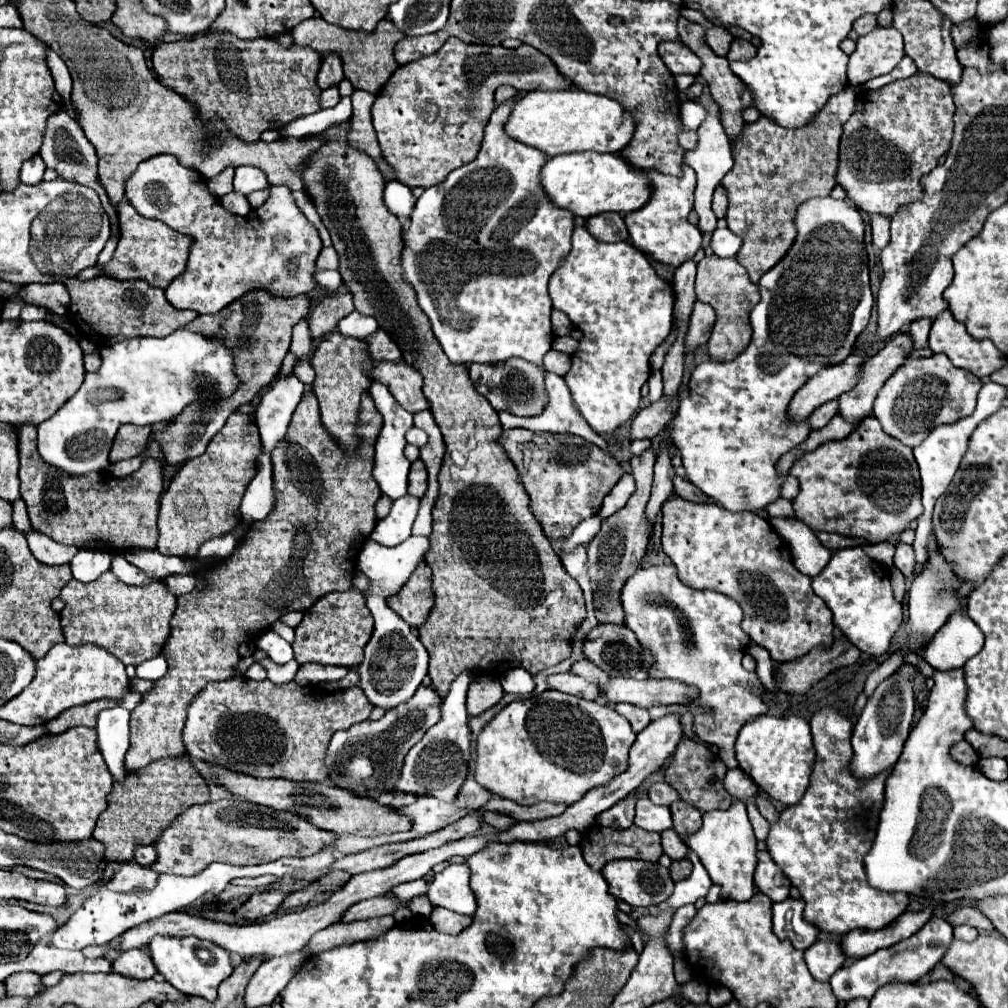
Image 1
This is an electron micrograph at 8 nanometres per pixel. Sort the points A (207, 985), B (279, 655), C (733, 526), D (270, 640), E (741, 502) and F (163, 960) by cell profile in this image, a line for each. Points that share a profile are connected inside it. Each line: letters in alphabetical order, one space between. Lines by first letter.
A F
B D
C
E

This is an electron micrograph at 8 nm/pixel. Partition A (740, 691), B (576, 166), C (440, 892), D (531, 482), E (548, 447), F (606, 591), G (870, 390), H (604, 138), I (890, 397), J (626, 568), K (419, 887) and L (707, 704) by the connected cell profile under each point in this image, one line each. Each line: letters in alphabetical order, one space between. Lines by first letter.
A L
B
C
D E
F J
G
H
I
K

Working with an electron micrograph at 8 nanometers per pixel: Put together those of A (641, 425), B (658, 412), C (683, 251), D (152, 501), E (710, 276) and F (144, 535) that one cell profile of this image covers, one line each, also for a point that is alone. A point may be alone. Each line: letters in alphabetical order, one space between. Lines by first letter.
A B
C
D F
E

